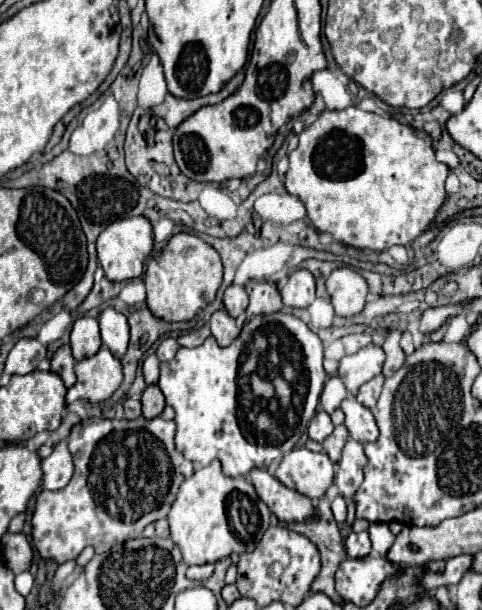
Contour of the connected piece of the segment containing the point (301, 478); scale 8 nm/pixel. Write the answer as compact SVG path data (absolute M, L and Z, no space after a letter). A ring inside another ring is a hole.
M297 448L283 458L275 478L287 488L317 500L333 484L333 464L325 452Z

